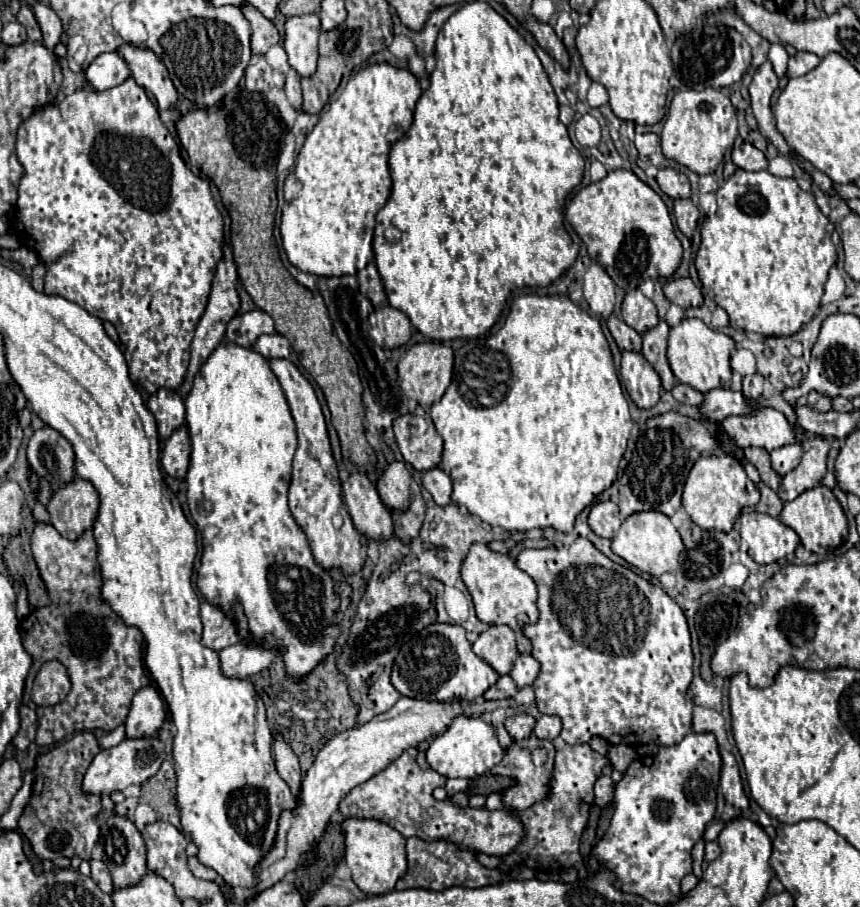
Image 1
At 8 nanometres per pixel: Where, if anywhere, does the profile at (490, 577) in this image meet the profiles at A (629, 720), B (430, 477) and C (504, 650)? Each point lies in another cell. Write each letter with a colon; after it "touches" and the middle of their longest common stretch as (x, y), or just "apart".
A: touches (535, 586)
B: apart
C: touches (504, 624)

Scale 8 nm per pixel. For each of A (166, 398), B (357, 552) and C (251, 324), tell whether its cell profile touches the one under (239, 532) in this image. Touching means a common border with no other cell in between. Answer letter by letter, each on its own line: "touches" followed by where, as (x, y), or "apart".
A: touches (184, 411)
B: touches (291, 469)
C: touches (238, 345)

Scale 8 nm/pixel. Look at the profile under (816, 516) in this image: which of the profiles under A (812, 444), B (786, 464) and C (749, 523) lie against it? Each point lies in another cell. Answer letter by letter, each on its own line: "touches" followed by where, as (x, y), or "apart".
A: touches (802, 492)
B: apart
C: touches (791, 528)

